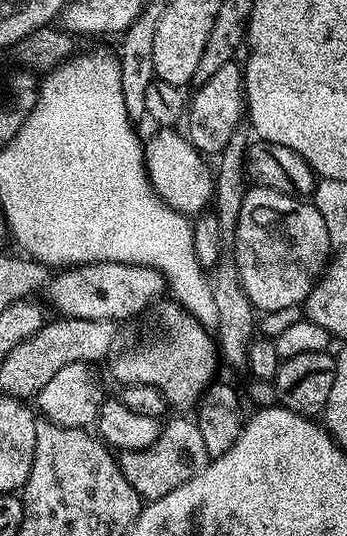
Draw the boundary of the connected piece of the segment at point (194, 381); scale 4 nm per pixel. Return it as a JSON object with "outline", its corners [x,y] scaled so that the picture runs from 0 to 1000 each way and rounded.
{"outline":[[[504,562],[484,563],[470,567],[476,573],[450,588],[452,599],[461,601],[458,632],[438,632],[429,640],[409,642],[403,649],[386,649],[383,655],[357,655],[346,664],[337,660],[320,672],[323,700],[346,718],[372,715],[444,718],[467,733],[487,761],[553,763],[573,754],[582,739],[625,705],[628,640],[614,619],[582,608],[548,582]]]}

